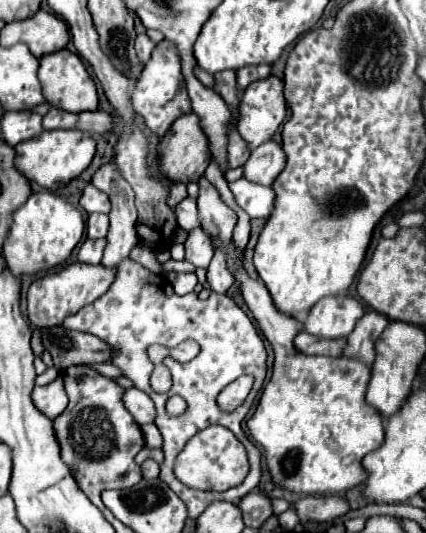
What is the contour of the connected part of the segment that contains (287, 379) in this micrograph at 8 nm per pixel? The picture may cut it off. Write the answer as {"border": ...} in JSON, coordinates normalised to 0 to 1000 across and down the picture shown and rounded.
{"border":[[[552,499],[566,552],[641,653],[641,705],[622,724],[580,803],[622,844],[641,904],[683,919],[744,927],[800,927],[857,904],[852,856],[894,837],[899,784],[857,754],[871,687],[843,672],[721,668],[697,660],[688,634],[697,597],[655,585],[617,529],[589,525],[575,503]]]}

